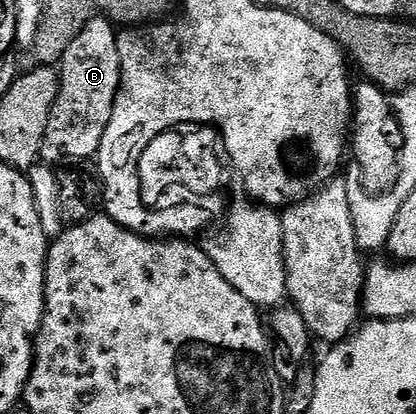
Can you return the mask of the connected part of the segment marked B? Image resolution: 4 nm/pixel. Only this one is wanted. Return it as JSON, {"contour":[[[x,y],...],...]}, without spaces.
{"contour":[[[106,16],[89,20],[85,28],[65,48],[62,62],[58,63],[59,91],[57,100],[53,104],[53,112],[49,116],[49,128],[45,128],[42,157],[48,163],[56,164],[62,158],[79,158],[91,160],[99,153],[99,145],[105,136],[105,128],[109,128],[109,120],[113,116],[113,104],[119,91],[119,77],[121,76],[121,56],[117,52],[116,23]]]}

